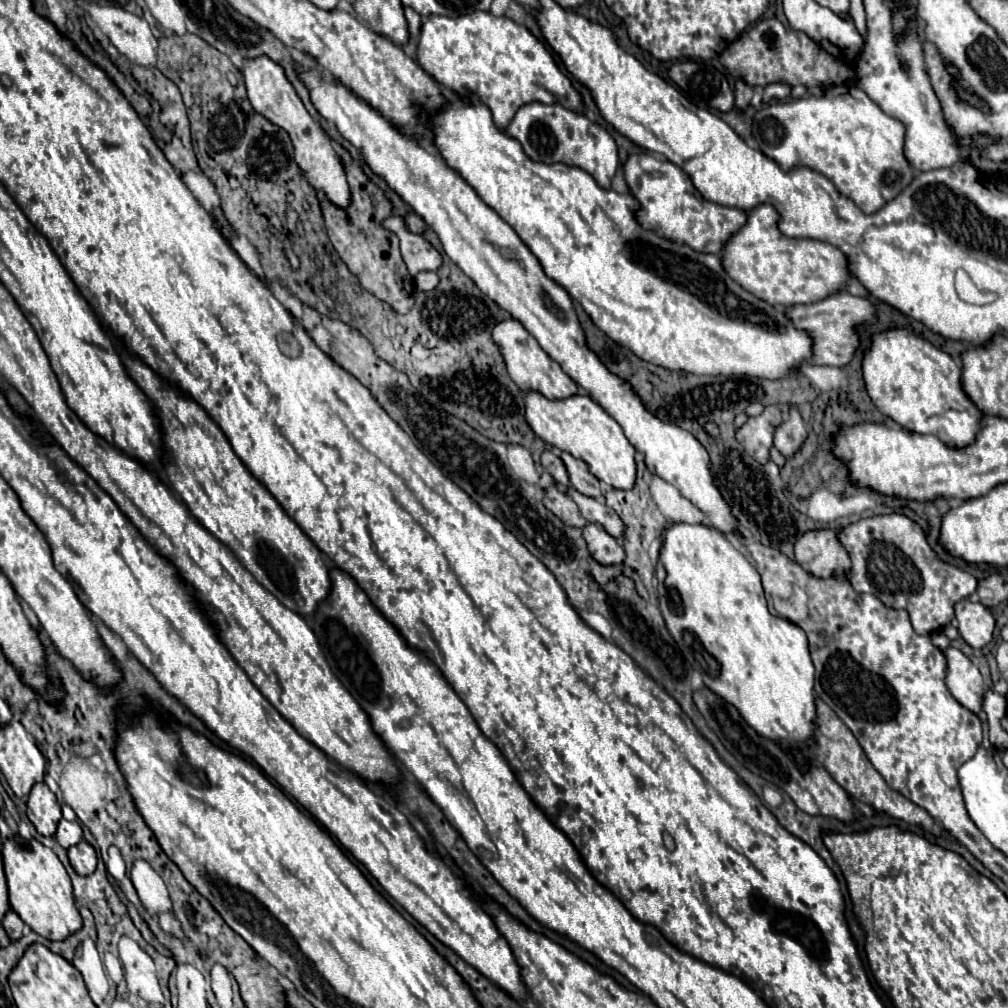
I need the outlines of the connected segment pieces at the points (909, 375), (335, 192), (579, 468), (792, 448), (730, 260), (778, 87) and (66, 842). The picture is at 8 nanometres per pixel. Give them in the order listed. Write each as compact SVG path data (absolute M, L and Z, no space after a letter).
M888 328L882 332L872 334L870 348L866 348L862 358L862 374L866 392L872 398L874 406L888 418L892 418L898 426L920 432L920 434L932 434L948 446L964 446L972 444L976 432L980 430L980 418L982 412L968 400L960 386L960 366L940 348L932 346L928 340L916 336L908 328Z
M262 56L262 58L256 58L256 60L246 60L244 68L242 68L242 76L244 76L246 88L248 88L248 98L254 106L254 110L258 114L262 114L266 120L270 120L272 124L276 124L276 126L280 126L282 130L288 132L288 136L294 144L294 160L300 166L308 184L316 192L324 194L336 208L348 210L348 206L350 206L350 184L346 180L344 164L342 164L340 156L336 154L336 150L332 148L330 138L324 134L320 124L316 124L312 120L312 116L304 108L302 100L298 98L296 90L286 80L284 70L276 62Z
M562 452L560 458L562 458L562 462L564 462L566 470L568 470L570 484L572 484L578 492L582 492L582 494L586 494L586 496L592 496L592 498L600 498L600 496L602 496L602 492L600 492L600 482L596 480L596 476L592 476L592 474L588 472L588 466L586 466L582 460L576 460L576 458L574 458L572 454L568 454L568 452Z
M796 406L790 408L788 418L776 428L774 432L774 446L784 454L784 456L792 456L802 442L806 440L806 426L804 420L798 412Z
M760 204L748 212L746 224L726 240L726 244L720 252L720 258L722 258L722 266L724 266L726 274L734 282L738 282L746 292L754 294L756 298L760 298L772 306L810 304L810 302L822 300L822 298L838 292L840 286L844 286L848 282L850 274L848 274L846 258L838 248L834 248L832 244L826 244L826 242L810 240L810 238L788 238L778 230L776 222L778 222L778 212L774 210L774 206Z
M780 82L778 84L768 84L764 88L764 102L770 102L774 98L788 98L790 92L792 92L792 86L788 86L788 84L780 84Z
M60 820L58 830L56 830L56 840L62 848L70 848L74 844L78 844L82 840L82 828L78 822L70 822L70 820Z

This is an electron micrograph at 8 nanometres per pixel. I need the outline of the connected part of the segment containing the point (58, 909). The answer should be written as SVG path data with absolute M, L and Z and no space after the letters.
M16 834L4 840L2 856L10 892L10 906L34 932L48 940L64 940L66 936L82 928L82 916L74 904L70 878L58 856L50 848L34 838L24 840Z

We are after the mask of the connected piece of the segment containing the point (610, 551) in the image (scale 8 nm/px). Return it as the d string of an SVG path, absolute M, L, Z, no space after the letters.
M588 524L582 528L588 550L600 564L622 564L624 548L612 538L600 524Z

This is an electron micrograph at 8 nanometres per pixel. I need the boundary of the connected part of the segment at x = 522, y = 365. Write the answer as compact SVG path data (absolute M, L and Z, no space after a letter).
M506 320L506 322L496 324L492 336L500 344L502 356L506 360L506 366L510 372L510 378L516 382L516 386L522 392L540 392L548 400L566 400L566 398L578 394L578 384L560 368L558 362L554 362L538 346L538 342L524 330L524 326L518 320Z

